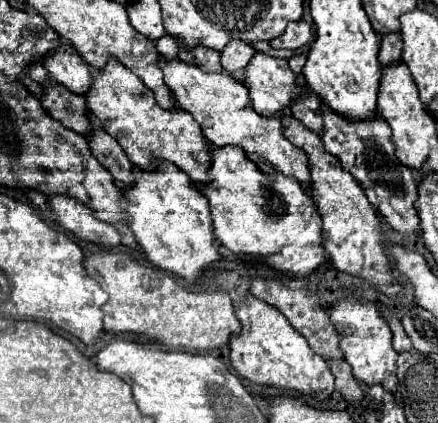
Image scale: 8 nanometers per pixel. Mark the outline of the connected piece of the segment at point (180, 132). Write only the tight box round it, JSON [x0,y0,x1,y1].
[85,57,209,183]

